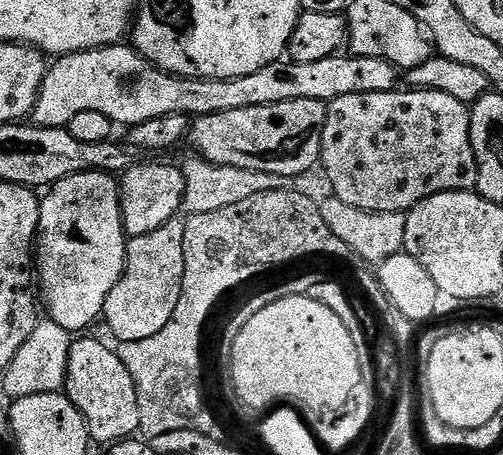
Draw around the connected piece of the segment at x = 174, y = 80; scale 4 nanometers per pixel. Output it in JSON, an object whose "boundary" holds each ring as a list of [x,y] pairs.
{"boundary":[[[119,42],[109,47],[96,47],[54,58],[45,72],[45,80],[41,83],[41,91],[37,95],[37,103],[33,107],[31,119],[39,127],[68,128],[69,123],[78,113],[103,113],[103,117],[107,117],[115,125],[121,126],[122,123],[125,129],[131,129],[135,125],[143,125],[143,121],[168,115],[196,117],[300,99],[319,101],[328,105],[330,101],[339,97],[351,97],[363,93],[387,93],[398,86],[397,81],[399,83],[398,68],[386,59],[359,57],[352,53],[338,53],[331,57],[323,57],[323,61],[307,63],[278,61],[271,65],[263,65],[263,69],[258,69],[255,73],[247,73],[247,77],[187,79],[184,75],[170,75],[169,72],[162,71],[155,64],[147,62],[137,52],[136,47]]]}

